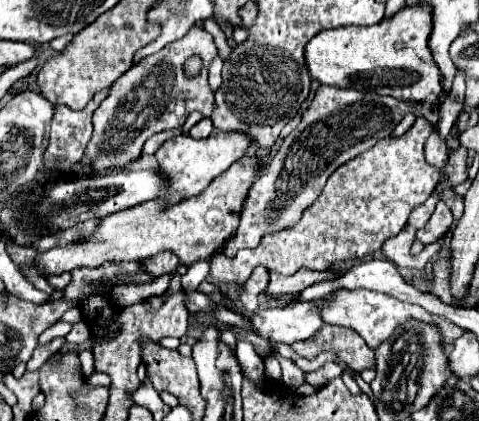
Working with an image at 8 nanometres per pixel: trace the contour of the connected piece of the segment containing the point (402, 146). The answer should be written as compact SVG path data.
M417 118L415 126L401 138L379 140L369 152L337 168L327 180L321 196L305 210L303 218L293 228L265 236L257 248L237 252L233 260L225 254L213 256L207 282L233 282L241 286L255 266L265 266L271 272L295 274L299 268L325 270L339 260L361 260L365 254L381 250L387 238L403 230L411 210L431 196L439 180L437 168L425 164L423 158L423 146L431 128L427 120Z

